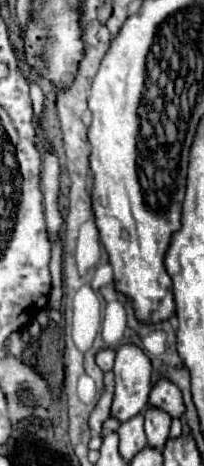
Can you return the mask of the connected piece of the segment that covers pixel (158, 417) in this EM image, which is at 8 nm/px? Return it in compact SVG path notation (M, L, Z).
M147 407L143 415L145 415L147 445L151 445L153 449L163 449L169 439L171 417L167 417L167 413L163 413L161 409L151 409L151 407Z

